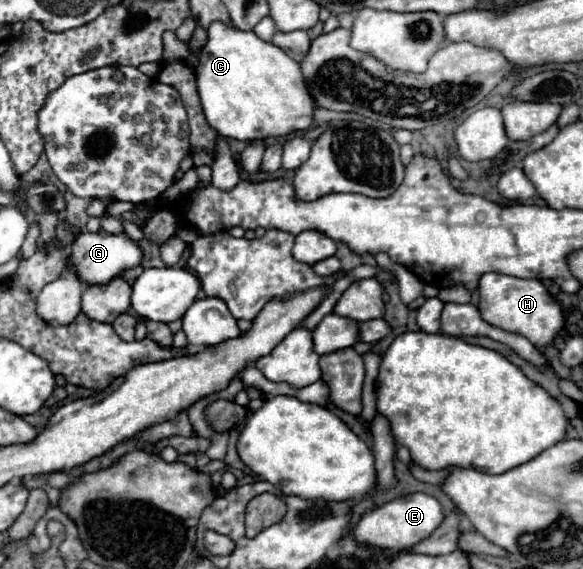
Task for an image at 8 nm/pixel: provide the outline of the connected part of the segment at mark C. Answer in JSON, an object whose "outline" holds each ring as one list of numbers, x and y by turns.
{"outline":[[214,21,206,33,206,45,198,55,196,89,202,101,206,121,210,123,212,129,216,129,222,137,228,139,254,141,282,137,290,131,304,131,312,123,314,99,308,93,300,65,290,55,286,55,276,45,262,41,254,31,240,31,238,27,228,23]]}

